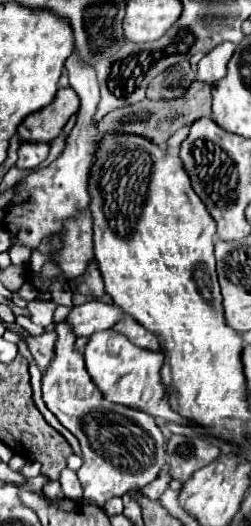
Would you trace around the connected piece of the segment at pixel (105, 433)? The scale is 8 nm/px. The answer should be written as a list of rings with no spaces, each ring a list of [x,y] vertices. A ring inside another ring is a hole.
[[[63,321],[55,325],[55,333],[55,355],[41,379],[43,401],[61,425],[67,427],[81,443],[83,465],[77,471],[77,477],[83,487],[83,501],[103,507],[111,497],[123,497],[157,479],[159,471],[167,463],[165,437],[153,415],[111,403],[99,393],[85,369],[83,353],[75,347],[75,337],[71,337],[71,329],[67,329]],[[93,441],[105,443],[105,451],[89,447],[95,445]]]

